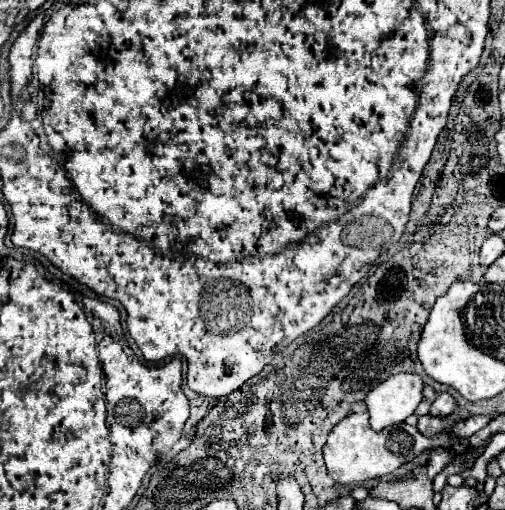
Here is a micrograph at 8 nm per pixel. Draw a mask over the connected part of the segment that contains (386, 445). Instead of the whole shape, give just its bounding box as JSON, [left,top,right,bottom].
[324,412,440,484]

